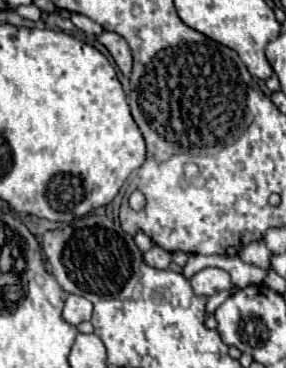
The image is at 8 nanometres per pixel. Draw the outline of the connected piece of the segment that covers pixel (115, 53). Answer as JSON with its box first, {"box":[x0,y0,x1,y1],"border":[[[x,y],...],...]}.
{"box":[98,30,132,76],"border":[[[104,30],[104,32],[98,36],[98,40],[108,48],[108,52],[110,52],[112,58],[116,60],[118,68],[122,70],[122,74],[128,76],[130,70],[132,70],[132,52],[130,52],[126,40],[124,40],[120,34],[110,32],[110,30]]]}

